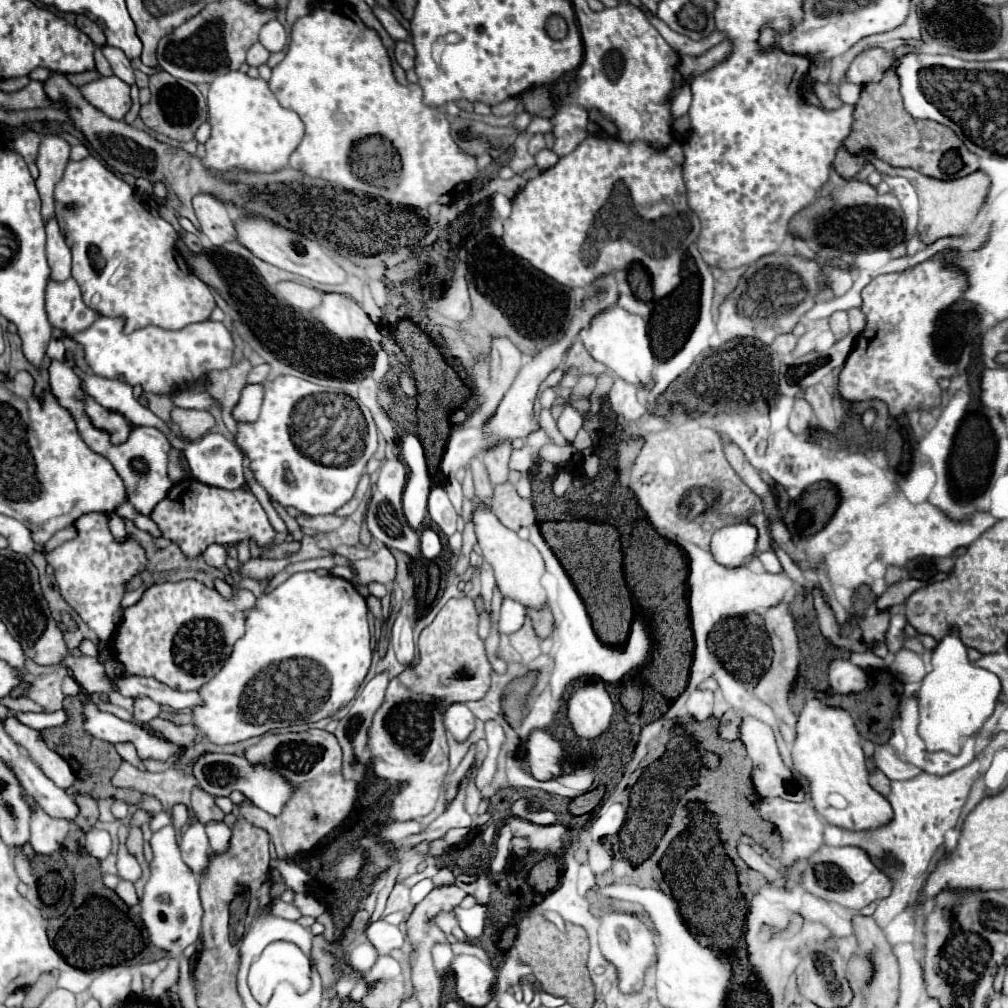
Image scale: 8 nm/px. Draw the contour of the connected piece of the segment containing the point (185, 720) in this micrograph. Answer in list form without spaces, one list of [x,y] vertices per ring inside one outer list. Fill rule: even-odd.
[[[182,711],[182,713],[162,713],[160,717],[176,723],[176,725],[188,725],[188,723],[192,723],[192,713],[190,711]]]

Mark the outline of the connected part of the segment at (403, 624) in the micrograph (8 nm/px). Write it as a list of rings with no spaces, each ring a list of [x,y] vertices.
[[[398,613],[394,627],[392,627],[392,647],[396,651],[398,661],[404,667],[410,667],[416,663],[416,643],[414,643],[414,633],[412,633],[412,621]]]

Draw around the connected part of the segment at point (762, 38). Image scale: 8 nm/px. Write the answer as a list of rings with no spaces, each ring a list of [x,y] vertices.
[[[762,27],[762,29],[760,29],[758,43],[760,43],[760,47],[762,47],[764,51],[774,47],[774,31],[772,31],[772,27]]]

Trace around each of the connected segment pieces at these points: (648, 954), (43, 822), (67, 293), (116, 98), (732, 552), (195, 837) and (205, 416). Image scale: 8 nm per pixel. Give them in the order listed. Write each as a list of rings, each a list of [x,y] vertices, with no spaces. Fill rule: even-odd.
[[[608,913],[600,923],[600,951],[618,971],[618,989],[622,993],[638,993],[644,985],[644,975],[648,967],[656,961],[656,943],[654,933],[634,915],[626,913]]]
[[[36,807],[30,821],[30,845],[36,853],[50,855],[58,849],[62,849],[64,837],[70,831],[70,823],[66,819],[54,819],[50,817],[42,807]]]
[[[70,277],[64,283],[50,281],[46,287],[46,313],[54,329],[74,335],[86,331],[98,317],[96,311],[84,305],[78,283]]]
[[[116,75],[92,81],[80,87],[80,91],[96,109],[100,109],[112,119],[124,119],[126,113],[130,111],[132,105],[130,85],[118,79]]]
[[[748,523],[726,525],[712,535],[710,551],[720,565],[738,567],[754,557],[756,537],[756,529]]]
[[[194,823],[190,825],[180,841],[180,851],[182,851],[182,859],[184,863],[196,873],[196,875],[204,875],[210,863],[210,845],[208,845],[208,837],[204,831],[202,823]]]
[[[182,407],[172,409],[172,421],[180,425],[182,435],[186,439],[200,439],[216,425],[210,411],[196,411],[196,409],[182,409]]]

